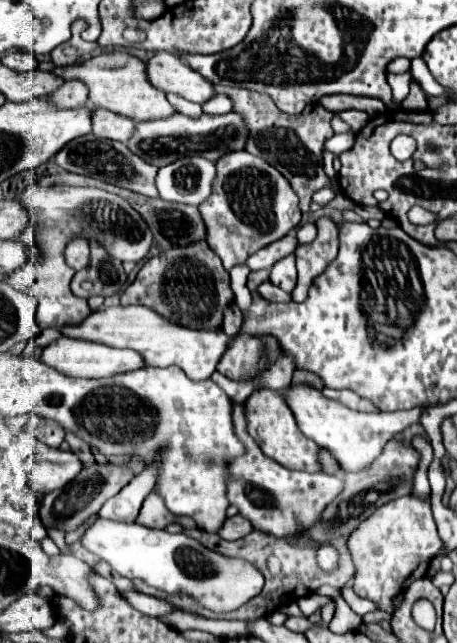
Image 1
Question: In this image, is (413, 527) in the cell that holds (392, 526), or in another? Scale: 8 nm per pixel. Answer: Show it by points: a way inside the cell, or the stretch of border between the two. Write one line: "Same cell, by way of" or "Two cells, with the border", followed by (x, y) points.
Same cell, by way of (402, 522)

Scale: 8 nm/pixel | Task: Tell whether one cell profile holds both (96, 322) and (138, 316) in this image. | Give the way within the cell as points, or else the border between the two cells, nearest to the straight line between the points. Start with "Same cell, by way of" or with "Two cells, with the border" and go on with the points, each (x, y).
Same cell, by way of (117, 321)

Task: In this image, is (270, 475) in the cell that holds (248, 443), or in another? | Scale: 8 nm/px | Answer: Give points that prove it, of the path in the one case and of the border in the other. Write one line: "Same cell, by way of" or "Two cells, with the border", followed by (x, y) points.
Same cell, by way of (259, 458)

